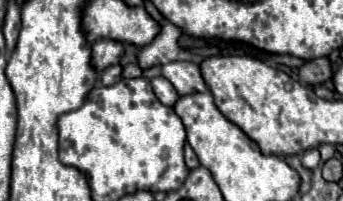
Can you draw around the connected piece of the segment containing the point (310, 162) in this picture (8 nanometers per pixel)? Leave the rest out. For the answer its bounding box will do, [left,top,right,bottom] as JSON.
[300,149,320,171]

